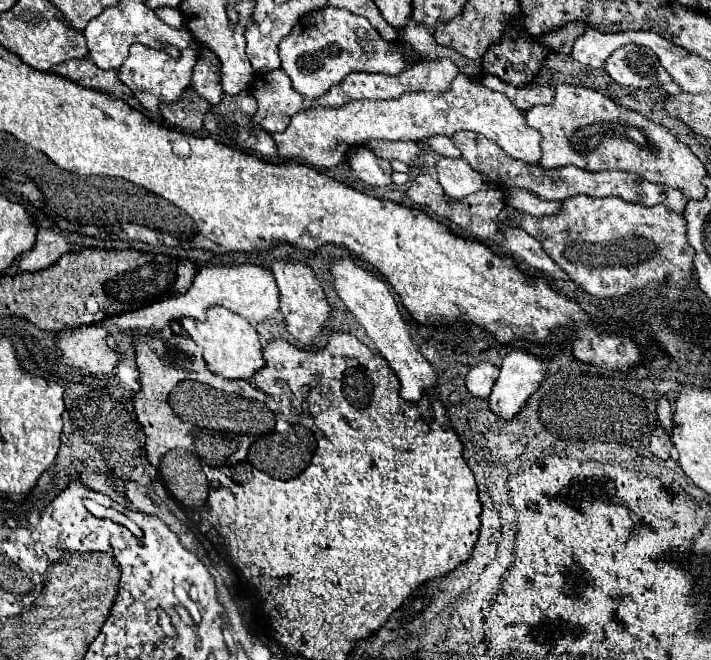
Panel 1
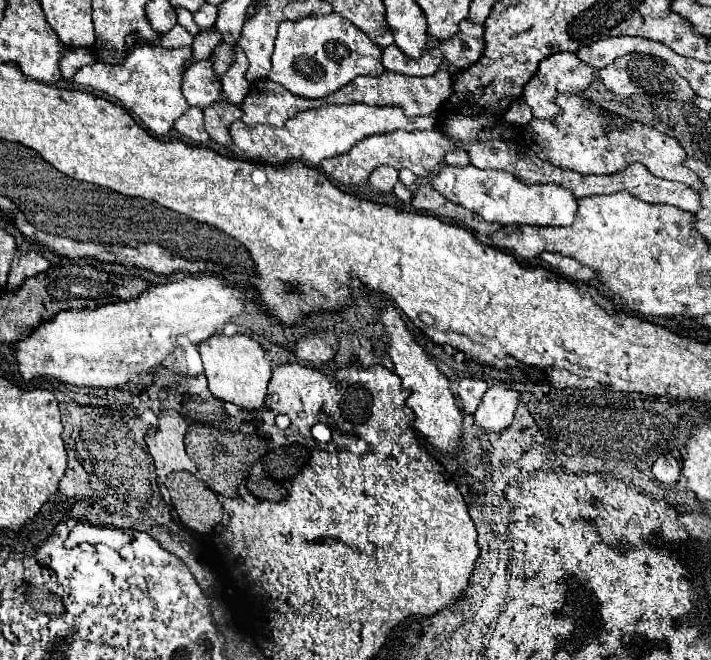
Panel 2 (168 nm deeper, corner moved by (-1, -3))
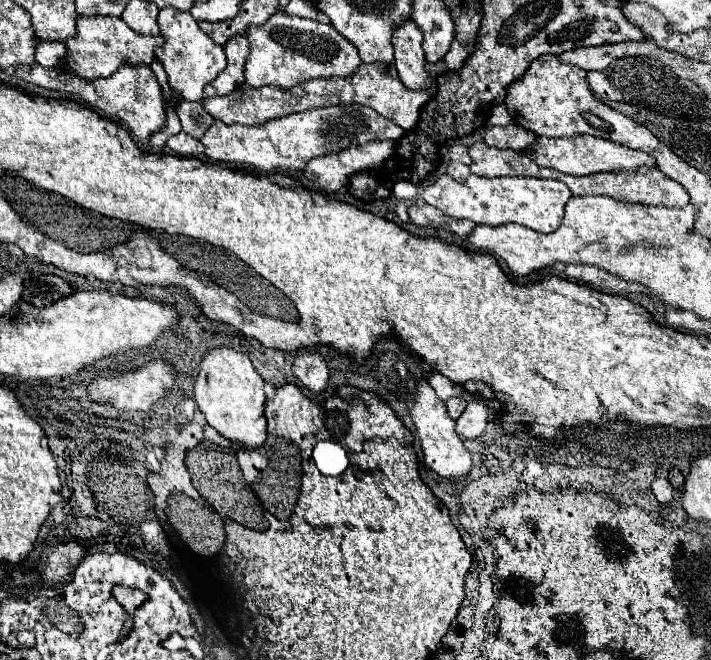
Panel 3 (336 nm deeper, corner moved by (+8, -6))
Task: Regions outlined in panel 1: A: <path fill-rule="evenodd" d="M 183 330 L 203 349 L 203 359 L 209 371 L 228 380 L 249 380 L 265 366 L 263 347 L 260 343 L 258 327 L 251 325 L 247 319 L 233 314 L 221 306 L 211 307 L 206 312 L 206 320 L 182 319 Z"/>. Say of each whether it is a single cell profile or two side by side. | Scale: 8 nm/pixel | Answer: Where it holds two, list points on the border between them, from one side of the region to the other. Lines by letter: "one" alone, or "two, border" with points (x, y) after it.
A: one

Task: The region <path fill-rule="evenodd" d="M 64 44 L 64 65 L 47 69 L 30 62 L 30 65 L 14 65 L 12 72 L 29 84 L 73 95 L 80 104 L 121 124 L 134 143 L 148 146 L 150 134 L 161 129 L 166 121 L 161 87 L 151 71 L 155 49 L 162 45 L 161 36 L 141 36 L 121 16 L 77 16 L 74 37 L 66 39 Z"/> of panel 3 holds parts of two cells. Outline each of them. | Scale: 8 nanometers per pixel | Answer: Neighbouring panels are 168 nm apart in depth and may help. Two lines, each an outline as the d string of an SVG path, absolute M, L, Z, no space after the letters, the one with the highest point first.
M77 16L74 37L64 41L65 67L73 70L78 77L86 80L107 78L116 73L122 64L151 66L155 60L155 49L162 45L161 36L141 36L117 16Z
M37 62L30 65L16 64L12 69L14 75L29 84L35 84L53 91L65 91L77 98L77 101L110 120L118 122L129 132L134 143L148 146L150 134L157 132L166 121L166 108L161 93L161 87L151 66L122 64L122 67L107 78L86 80L78 77L72 69L63 64L55 65L49 69Z

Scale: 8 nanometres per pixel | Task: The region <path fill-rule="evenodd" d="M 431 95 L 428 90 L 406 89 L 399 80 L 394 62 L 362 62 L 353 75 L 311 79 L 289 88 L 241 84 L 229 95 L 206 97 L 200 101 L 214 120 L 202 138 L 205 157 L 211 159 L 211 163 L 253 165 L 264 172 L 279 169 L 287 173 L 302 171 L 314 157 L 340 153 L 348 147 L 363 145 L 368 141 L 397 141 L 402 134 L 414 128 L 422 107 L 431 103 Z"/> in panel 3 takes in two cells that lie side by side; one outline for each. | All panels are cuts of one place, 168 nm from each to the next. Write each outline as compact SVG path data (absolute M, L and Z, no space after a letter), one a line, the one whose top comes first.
M394 62L361 63L353 75L345 77L318 78L302 81L293 87L282 88L273 85L251 87L241 84L229 95L202 98L201 106L213 120L227 124L257 126L273 119L302 111L336 105L361 105L377 111L381 117L389 119L409 131L420 118L421 109L431 103L431 91L406 89L399 80Z
M340 104L285 115L257 126L214 120L203 134L202 143L205 157L211 159L211 163L253 165L264 172L283 169L289 173L302 171L314 157L340 153L348 147L363 145L368 141L397 141L404 133L405 130L399 125L381 117L369 107Z

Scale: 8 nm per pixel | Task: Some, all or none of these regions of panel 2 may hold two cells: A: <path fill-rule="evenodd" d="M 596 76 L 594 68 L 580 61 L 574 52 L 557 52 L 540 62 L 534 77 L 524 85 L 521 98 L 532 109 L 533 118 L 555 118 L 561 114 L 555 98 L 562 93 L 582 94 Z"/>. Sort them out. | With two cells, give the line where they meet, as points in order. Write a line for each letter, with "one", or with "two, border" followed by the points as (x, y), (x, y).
A: one

